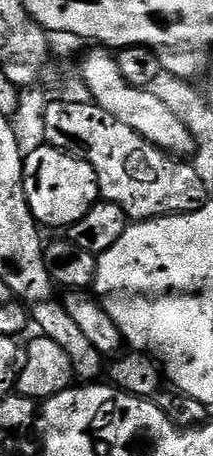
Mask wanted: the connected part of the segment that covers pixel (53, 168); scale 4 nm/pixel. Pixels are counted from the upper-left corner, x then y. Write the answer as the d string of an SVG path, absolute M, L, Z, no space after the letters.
M40 146L25 156L25 193L31 214L38 225L68 230L89 213L99 202L101 191L95 170L80 156L60 152L58 148Z

